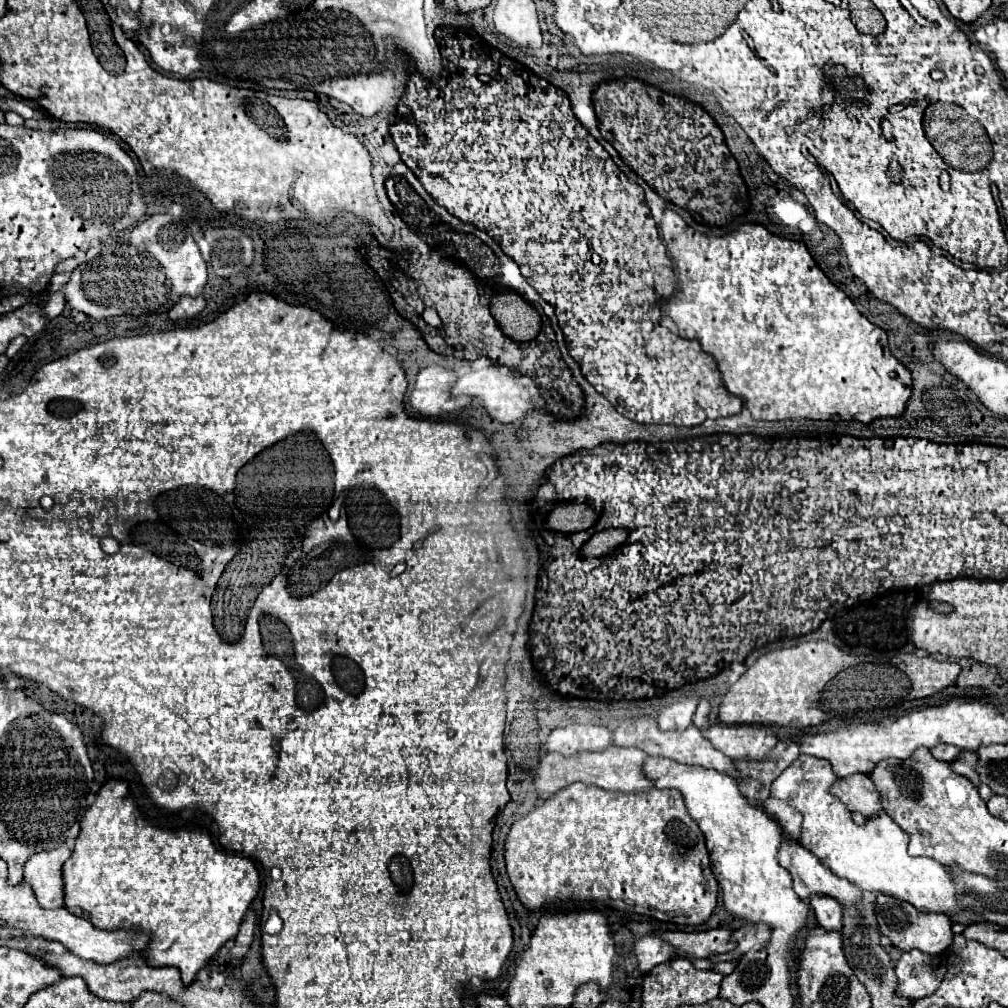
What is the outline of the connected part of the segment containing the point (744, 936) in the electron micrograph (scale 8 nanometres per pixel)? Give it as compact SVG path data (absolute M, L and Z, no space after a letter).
M745 924L741 926L739 930L735 930L733 938L737 942L737 948L731 950L731 952L725 952L725 954L717 954L717 956L711 956L709 960L713 962L725 962L725 960L739 960L745 952L749 950L759 950L767 944L771 936L771 926L767 924Z

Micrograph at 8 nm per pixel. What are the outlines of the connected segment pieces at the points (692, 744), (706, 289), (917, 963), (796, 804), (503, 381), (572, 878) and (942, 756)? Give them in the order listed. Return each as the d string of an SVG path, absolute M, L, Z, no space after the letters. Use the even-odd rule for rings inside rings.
M635 718L635 720L623 720L617 728L615 728L615 744L617 746L635 746L651 756L667 756L671 760L677 760L681 764L693 764L693 766L701 766L701 768L713 768L717 772L725 772L725 774L733 774L733 778L739 780L739 772L735 772L733 760L727 758L723 752L719 752L717 748L711 746L711 742L703 740L701 732L697 726L691 724L691 728L677 732L677 730L669 730L663 732L657 726L657 720L653 718Z
M665 208L661 216L661 236L667 244L667 254L671 256L671 262L675 262L675 274L677 274L677 288L675 294L663 304L663 312L677 324L681 338L695 338L699 340L701 348L713 356L717 362L717 368L721 372L723 386L737 398L743 400L743 406L751 412L755 420L785 420L785 418L811 418L811 420L857 420L863 424L869 424L875 418L885 416L901 416L905 410L905 404L911 396L911 374L909 370L889 352L887 346L887 334L871 324L851 302L851 298L841 292L815 264L809 250L803 242L785 240L775 234L771 234L761 224L741 224L737 230L725 234L725 236L705 236L691 226L685 224L685 220Z
M909 950L899 958L895 972L899 978L899 996L919 1000L931 996L939 988L941 980L947 974L947 962L943 956L929 956L919 950Z
M801 754L771 784L771 798L785 800L803 816L799 838L803 848L813 852L835 876L847 878L863 890L891 894L919 910L949 914L955 922L961 924L983 922L979 914L959 908L955 898L955 884L939 862L931 858L913 858L907 854L907 834L883 810L867 818L863 826L857 826L851 820L851 812L845 808L845 804L829 794L835 778L837 776L831 772L831 764L827 760Z
M489 366L489 368L483 368L483 370L473 370L473 372L461 374L451 392L481 398L481 404L487 408L491 418L495 418L499 422L517 422L517 420L523 420L529 414L529 410L533 408L533 400L523 396L527 386L521 382L521 378L523 376L519 372L511 372L503 366Z
M575 782L569 784L567 788L563 788L561 792L555 792L549 800L545 800L541 806L537 806L533 812L529 812L527 816L523 816L519 822L515 822L509 830L509 836L505 840L505 864L507 864L507 874L511 878L511 884L519 896L519 900L531 908L537 910L541 906L553 906L557 902L603 902L609 904L615 910L621 912L629 912L629 914L641 914L659 922L667 922L667 924L677 924L677 926L697 926L709 920L711 912L717 906L717 894L719 894L719 884L713 876L713 872L709 870L709 854L707 854L707 846L705 846L705 836L699 830L699 826L695 824L695 820L689 816L685 804L683 804L683 796L679 790L657 790L657 788L649 788L645 792L611 792L611 790L603 790L603 788L595 788L583 782Z
M939 744L935 748L931 748L931 754L937 758L937 760L943 760L943 762L951 762L957 758L959 750L955 746L947 746L947 744Z

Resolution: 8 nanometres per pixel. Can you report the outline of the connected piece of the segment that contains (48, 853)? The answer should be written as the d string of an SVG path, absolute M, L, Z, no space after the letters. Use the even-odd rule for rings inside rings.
M61 844L55 850L43 850L33 854L25 864L25 882L31 884L39 904L43 908L63 908L63 862L71 850Z

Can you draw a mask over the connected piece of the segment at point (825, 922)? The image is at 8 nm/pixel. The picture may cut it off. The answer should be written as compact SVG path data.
M815 894L811 896L811 908L817 916L819 926L823 926L825 930L839 930L841 928L841 916L843 916L843 908L837 900L833 900L831 896L823 896L823 894Z

